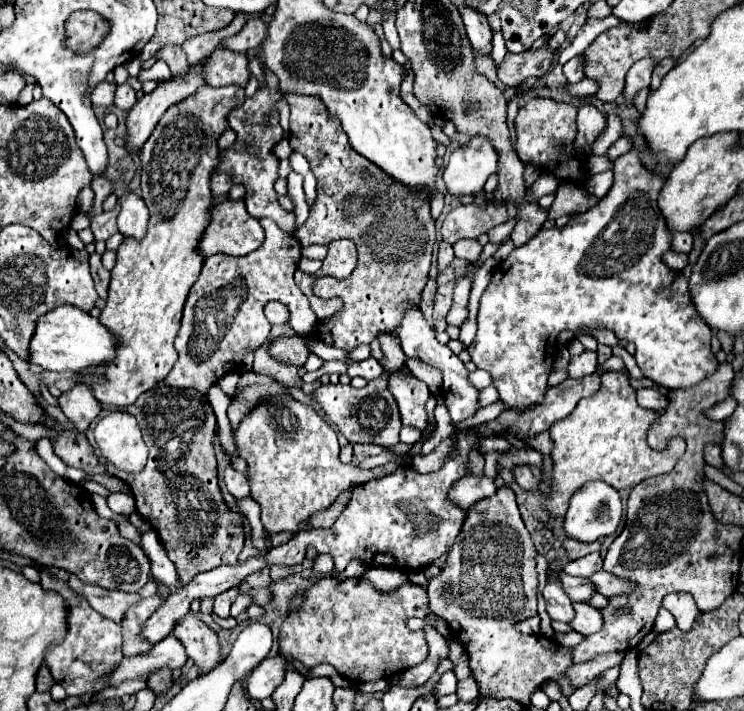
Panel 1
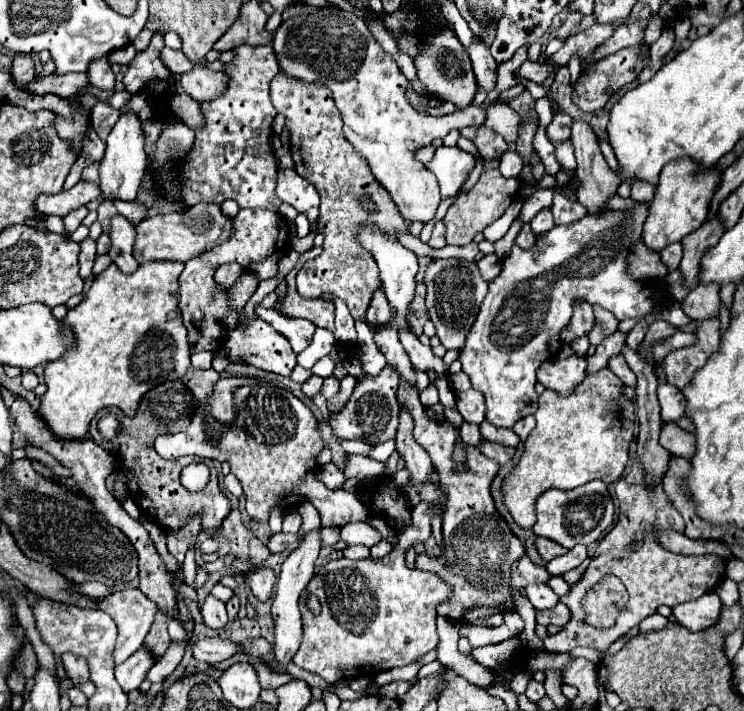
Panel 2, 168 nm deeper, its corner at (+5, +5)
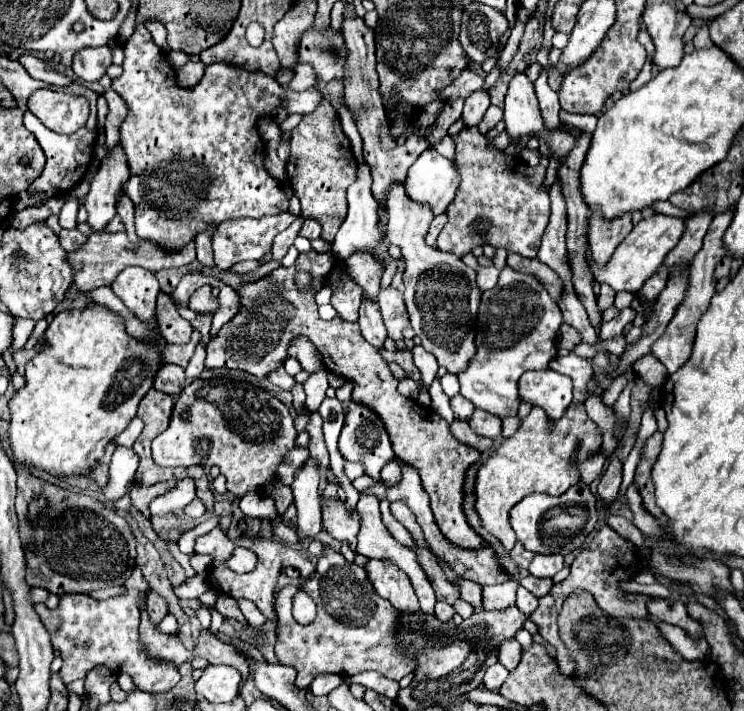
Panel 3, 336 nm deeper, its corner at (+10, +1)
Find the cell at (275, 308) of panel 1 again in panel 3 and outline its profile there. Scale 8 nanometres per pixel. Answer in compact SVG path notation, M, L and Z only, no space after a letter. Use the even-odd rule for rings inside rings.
M212 227L212 229L208 229L206 233L202 233L202 235L198 235L196 237L196 241L194 241L194 245L196 245L196 259L202 263L202 265L206 265L206 267L214 267L214 261L212 261L212 233L216 231L216 227Z

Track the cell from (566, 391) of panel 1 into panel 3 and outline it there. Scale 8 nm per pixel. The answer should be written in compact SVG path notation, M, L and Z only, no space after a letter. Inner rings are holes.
M626 307L626 309L618 311L618 315L614 319L604 321L600 325L600 337L602 339L612 339L612 337L624 333L624 329L634 321L634 317L636 317L636 309L632 309L632 307Z

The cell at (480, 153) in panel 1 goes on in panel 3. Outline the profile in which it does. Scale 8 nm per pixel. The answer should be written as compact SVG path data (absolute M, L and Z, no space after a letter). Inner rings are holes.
M426 149L416 159L404 181L406 195L416 203L430 205L434 215L446 211L458 185L460 181L458 171L454 169L454 161L442 157L434 149Z

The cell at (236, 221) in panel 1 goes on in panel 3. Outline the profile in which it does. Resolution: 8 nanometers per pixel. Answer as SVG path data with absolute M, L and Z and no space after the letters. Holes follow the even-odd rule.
M92 233L88 237L88 241L80 247L80 251L74 251L74 253L66 253L66 259L68 263L72 265L74 269L74 275L72 275L72 285L82 291L82 293L90 293L92 289L96 287L102 287L102 285L112 285L114 277L124 269L124 267L130 267L130 265L136 265L136 267L144 267L152 273L160 271L160 269L168 269L168 267L182 267L182 265L188 265L190 261L194 261L194 243L186 245L186 249L182 249L180 253L176 255L166 255L162 253L156 245L150 245L146 241L140 241L138 247L134 247L126 233Z

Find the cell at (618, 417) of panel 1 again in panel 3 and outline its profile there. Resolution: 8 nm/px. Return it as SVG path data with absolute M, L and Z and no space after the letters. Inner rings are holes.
M570 405L560 421L550 421L546 413L542 413L542 409L532 407L520 429L512 437L504 439L502 445L492 451L488 461L480 465L474 485L474 509L480 517L480 525L490 535L494 535L506 551L510 551L516 543L514 531L508 523L508 513L518 501L522 501L530 493L562 495L566 489L580 481L578 463L570 465L570 455L576 443L580 443L578 463L592 457L592 451L602 445L602 431L594 421L590 421L584 405Z

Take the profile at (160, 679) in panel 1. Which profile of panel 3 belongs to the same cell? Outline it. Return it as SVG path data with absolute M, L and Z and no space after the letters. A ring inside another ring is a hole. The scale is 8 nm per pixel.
M148 591L148 607L146 607L146 611L148 611L148 615L150 615L150 619L154 623L160 623L162 617L168 613L168 605L158 593Z

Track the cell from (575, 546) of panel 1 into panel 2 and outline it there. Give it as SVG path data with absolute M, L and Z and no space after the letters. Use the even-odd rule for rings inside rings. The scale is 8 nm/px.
M537 537L537 551L545 561L551 561L555 555L565 555L567 553L567 549L559 547L559 543L555 543L551 539L543 539L543 537Z

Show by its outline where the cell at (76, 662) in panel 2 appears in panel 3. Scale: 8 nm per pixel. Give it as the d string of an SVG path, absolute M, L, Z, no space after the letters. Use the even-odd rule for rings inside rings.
M128 589L126 595L105 600L97 600L90 595L62 595L58 607L54 610L48 609L43 603L34 606L50 633L52 645L58 647L62 655L60 677L66 685L76 679L84 679L96 665L106 665L116 673L128 673L140 691L150 691L150 693L170 691L180 681L176 665L172 663L158 665L158 661L148 657L146 649L140 643L138 603L142 599L144 593Z

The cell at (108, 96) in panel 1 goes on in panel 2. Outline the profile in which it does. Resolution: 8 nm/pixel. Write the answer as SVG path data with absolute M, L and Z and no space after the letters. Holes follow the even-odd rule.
M85 73L77 75L47 75L45 79L31 81L31 85L25 85L23 89L29 89L31 93L55 93L59 97L71 97L81 93L89 85Z

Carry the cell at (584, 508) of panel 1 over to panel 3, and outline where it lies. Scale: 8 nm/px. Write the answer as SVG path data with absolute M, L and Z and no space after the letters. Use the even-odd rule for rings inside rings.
M584 483L570 487L562 497L546 497L546 495L530 495L524 501L518 501L510 509L510 527L516 533L516 539L522 543L526 551L542 553L542 555L568 555L574 549L580 549L594 531L598 519L596 497Z

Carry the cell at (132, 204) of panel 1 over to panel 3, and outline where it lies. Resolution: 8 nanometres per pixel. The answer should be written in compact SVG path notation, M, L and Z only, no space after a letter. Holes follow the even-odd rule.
M126 267L114 279L112 291L140 321L150 321L154 317L156 297L160 293L160 285L154 273L142 267Z

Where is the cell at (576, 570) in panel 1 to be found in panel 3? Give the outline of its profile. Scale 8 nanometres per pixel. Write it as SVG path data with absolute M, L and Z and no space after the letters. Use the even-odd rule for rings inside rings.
M560 553L556 555L534 555L528 573L534 577L554 577L564 567L564 557Z

